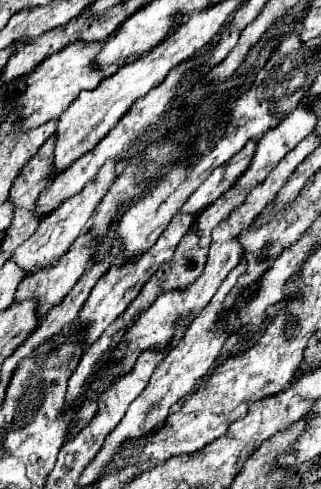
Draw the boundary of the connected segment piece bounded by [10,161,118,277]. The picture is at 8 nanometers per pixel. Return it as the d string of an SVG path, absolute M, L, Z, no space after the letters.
M110 161L110 165L104 165L102 167L102 173L98 173L98 177L94 177L94 181L90 181L90 185L86 185L86 189L82 189L82 193L78 193L78 197L70 199L70 201L64 201L58 209L54 209L54 213L50 213L48 217L44 217L38 225L38 229L34 231L34 235L24 241L10 257L10 261L14 261L24 273L26 277L42 271L42 269L48 269L48 267L54 267L62 255L66 253L66 249L70 249L70 245L76 241L78 235L82 235L88 227L88 219L92 217L94 209L98 207L98 203L102 201L102 197L106 195L106 191L110 189L114 177L118 175L116 173L116 163L118 161Z

